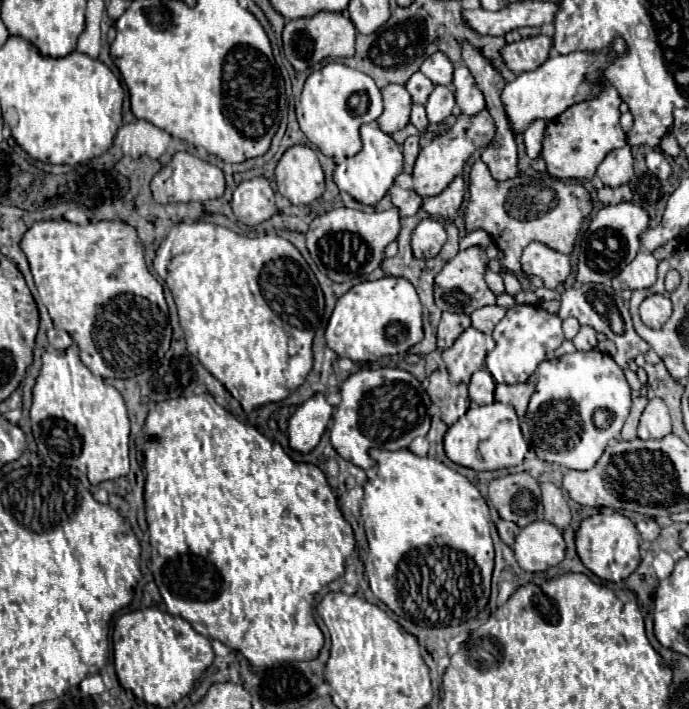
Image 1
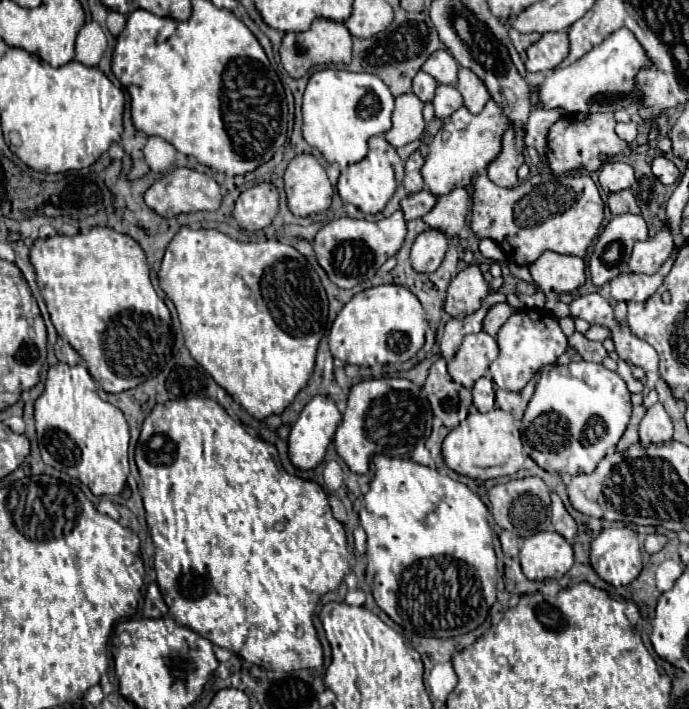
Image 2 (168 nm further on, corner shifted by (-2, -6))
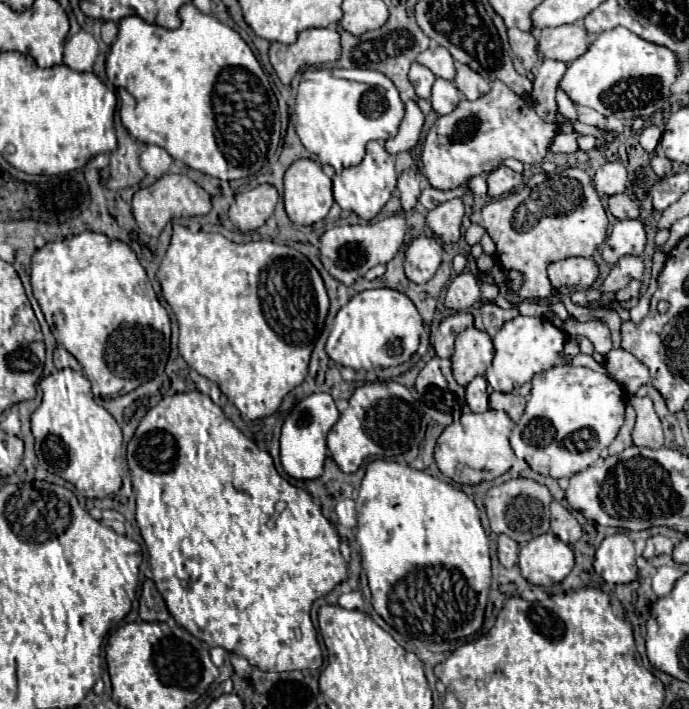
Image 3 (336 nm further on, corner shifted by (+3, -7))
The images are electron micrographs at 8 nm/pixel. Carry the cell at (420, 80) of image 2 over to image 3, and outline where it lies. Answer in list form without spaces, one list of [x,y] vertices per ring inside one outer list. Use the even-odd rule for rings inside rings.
[[[413,63],[411,71],[409,71],[409,79],[411,79],[419,97],[423,97],[423,99],[431,97],[431,87],[435,83],[435,75],[427,67],[423,67],[419,63]]]

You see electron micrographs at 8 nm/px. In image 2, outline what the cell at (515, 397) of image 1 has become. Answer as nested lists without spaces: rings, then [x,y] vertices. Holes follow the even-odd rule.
[[[526,386],[522,392],[508,392],[508,390],[498,390],[496,392],[496,406],[510,412],[514,418],[522,420],[522,414],[528,406],[528,400],[532,396],[532,386]]]

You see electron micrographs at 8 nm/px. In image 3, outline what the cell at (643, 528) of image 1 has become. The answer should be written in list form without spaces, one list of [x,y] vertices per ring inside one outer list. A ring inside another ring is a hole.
[[[655,535],[647,541],[647,547],[645,547],[645,553],[643,557],[645,559],[651,559],[655,555],[663,555],[663,553],[671,553],[673,551],[673,541],[669,537],[663,537],[663,535]]]

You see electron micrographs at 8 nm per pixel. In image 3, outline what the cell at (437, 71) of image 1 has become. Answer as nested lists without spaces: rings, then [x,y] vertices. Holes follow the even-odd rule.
[[[433,45],[433,47],[425,49],[417,57],[417,63],[425,65],[427,69],[431,69],[441,79],[455,79],[455,61],[445,47]]]

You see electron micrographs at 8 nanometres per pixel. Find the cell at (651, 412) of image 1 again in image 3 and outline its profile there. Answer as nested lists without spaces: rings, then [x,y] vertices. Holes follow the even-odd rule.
[[[631,395],[629,403],[633,405],[637,413],[637,423],[633,429],[633,443],[637,447],[649,447],[649,449],[663,447],[663,427],[661,427],[659,417],[655,415],[651,399]]]

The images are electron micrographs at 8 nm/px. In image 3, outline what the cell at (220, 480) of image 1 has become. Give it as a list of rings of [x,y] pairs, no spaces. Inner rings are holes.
[[[201,391],[175,393],[163,397],[139,423],[133,439],[127,445],[127,465],[133,479],[133,491],[137,495],[137,525],[141,537],[149,549],[149,565],[153,571],[153,581],[163,595],[169,613],[177,625],[185,627],[191,635],[205,641],[209,647],[223,647],[231,653],[245,657],[253,667],[261,671],[295,671],[295,669],[320,669],[323,663],[321,649],[317,643],[317,631],[311,623],[311,605],[319,597],[331,593],[347,577],[347,565],[339,551],[337,529],[323,517],[319,505],[313,503],[311,495],[303,489],[293,487],[285,481],[267,451],[261,451],[255,441],[247,439],[217,407],[209,395]]]

